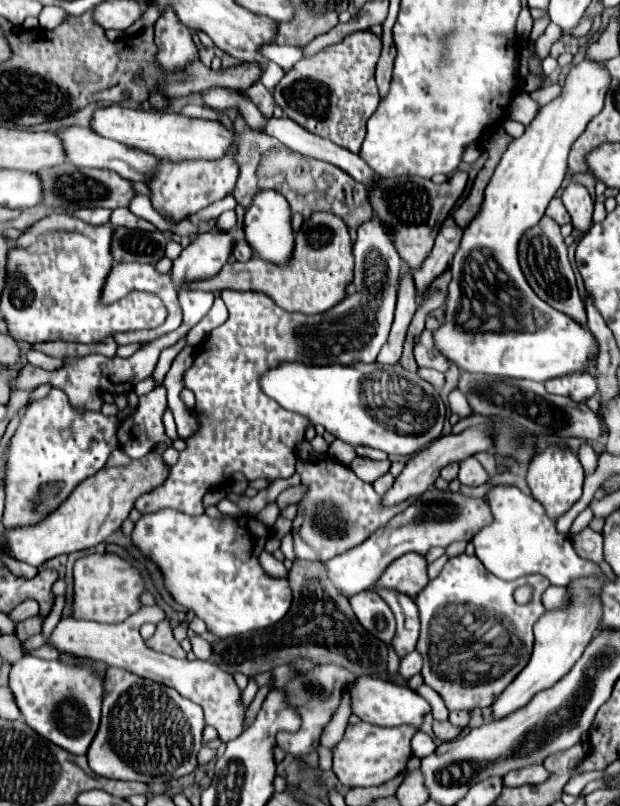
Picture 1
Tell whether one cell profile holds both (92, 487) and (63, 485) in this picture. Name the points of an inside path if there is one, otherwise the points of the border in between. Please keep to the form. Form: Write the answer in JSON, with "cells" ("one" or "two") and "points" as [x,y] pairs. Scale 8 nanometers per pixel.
{"cells":"two","points":[[44,520],[50,516],[50,513],[60,508],[61,504],[65,503],[65,500],[69,498],[73,490],[83,480],[104,468],[111,453]]}

